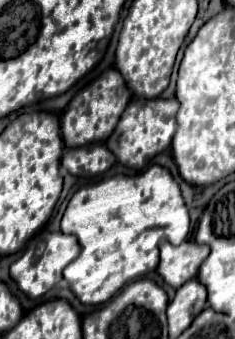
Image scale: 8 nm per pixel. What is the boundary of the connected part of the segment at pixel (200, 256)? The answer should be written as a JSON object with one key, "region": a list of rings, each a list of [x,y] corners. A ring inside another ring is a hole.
{"region":[[[169,241],[159,243],[161,249],[161,263],[157,267],[159,275],[171,287],[181,287],[189,279],[197,277],[197,271],[205,257],[209,255],[207,245],[199,245],[195,241],[185,241],[181,245],[171,245]]]}

